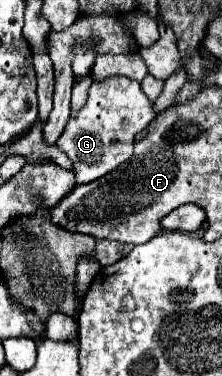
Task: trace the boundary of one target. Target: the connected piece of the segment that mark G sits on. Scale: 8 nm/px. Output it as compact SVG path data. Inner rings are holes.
M111 77L105 79L101 83L95 83L89 87L89 99L85 103L85 107L69 119L63 135L57 141L57 147L73 161L73 173L75 173L75 187L77 185L85 185L89 181L99 179L101 175L109 173L111 169L115 169L117 165L121 165L123 161L127 161L133 155L133 141L135 135L139 131L143 131L153 119L157 119L159 111L155 111L155 101L151 101L143 89L141 83L129 79L129 77Z

